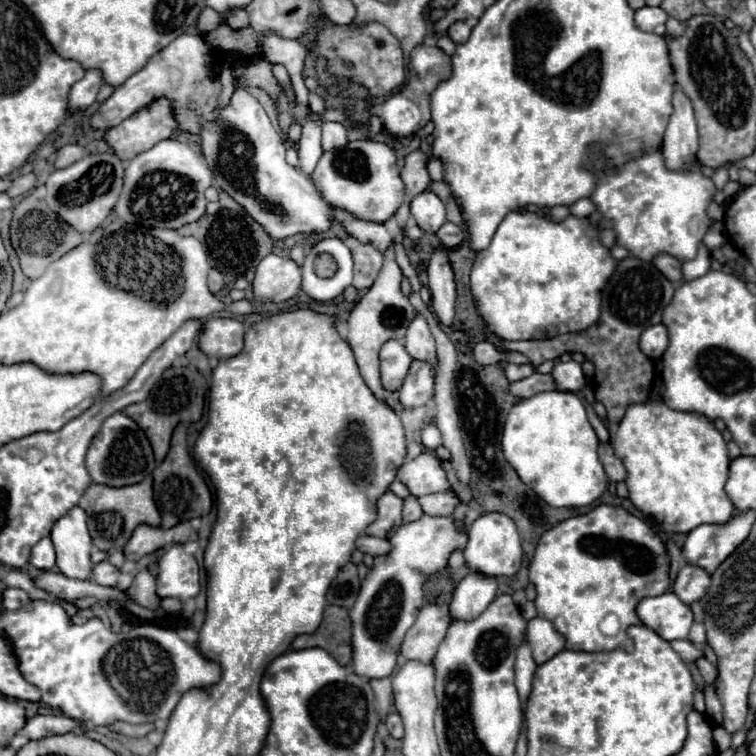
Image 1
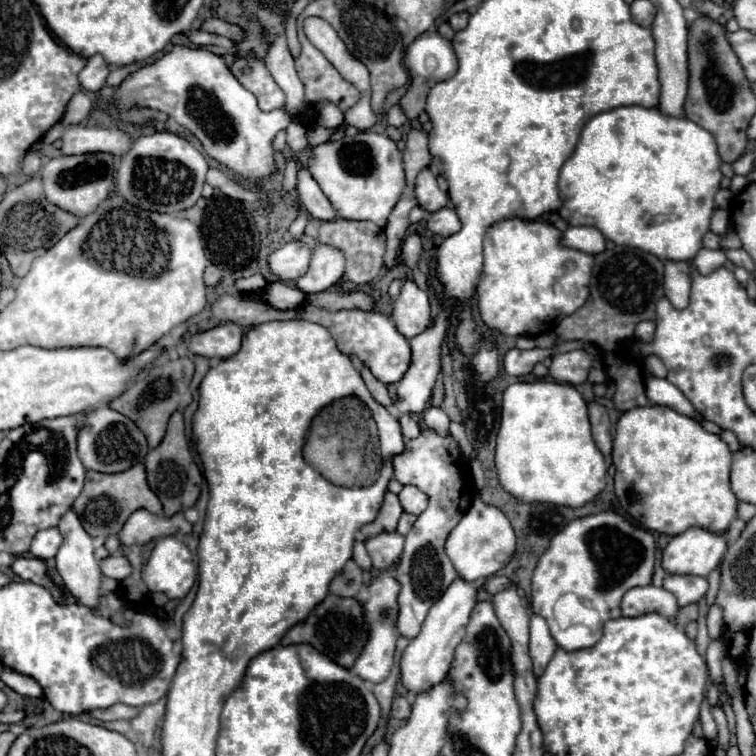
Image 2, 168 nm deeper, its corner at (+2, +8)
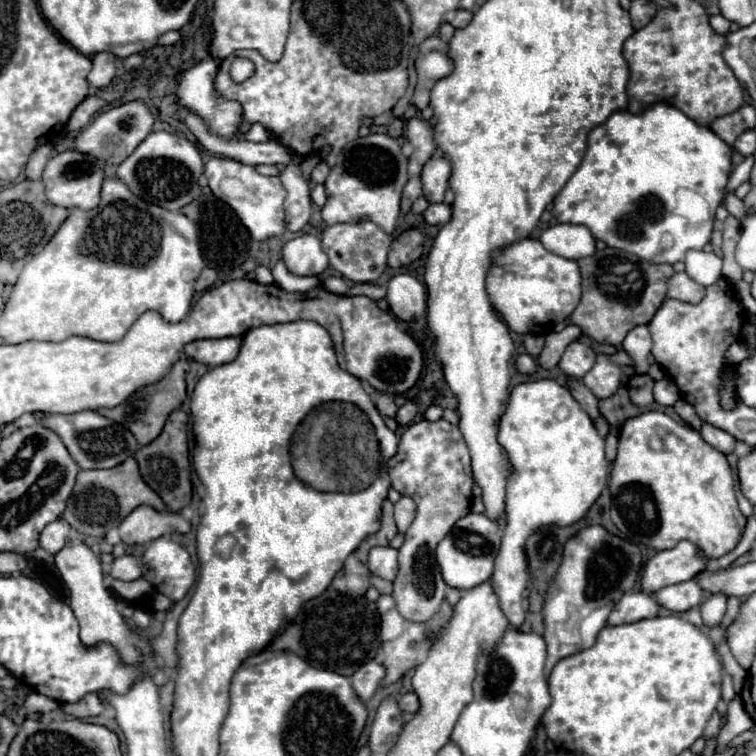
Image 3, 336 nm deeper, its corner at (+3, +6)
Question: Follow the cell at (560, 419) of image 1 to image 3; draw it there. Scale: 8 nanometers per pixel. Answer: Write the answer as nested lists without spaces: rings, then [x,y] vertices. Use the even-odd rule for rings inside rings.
[[[552,379],[520,383],[510,391],[500,417],[498,443],[502,445],[510,467],[506,479],[508,523],[490,583],[510,627],[518,631],[524,623],[522,593],[528,583],[524,553],[526,537],[542,525],[556,523],[566,527],[582,519],[606,487],[608,461],[604,459],[604,439],[598,435],[592,419],[572,393]]]

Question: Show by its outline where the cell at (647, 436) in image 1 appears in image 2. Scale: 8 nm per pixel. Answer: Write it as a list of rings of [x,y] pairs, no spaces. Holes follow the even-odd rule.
[[[651,405],[635,407],[625,411],[617,423],[613,443],[613,465],[615,465],[615,495],[625,513],[641,529],[679,535],[689,527],[701,527],[715,535],[729,531],[731,521],[737,517],[737,497],[731,491],[731,451],[719,435],[707,433],[695,419],[685,417],[669,407]]]

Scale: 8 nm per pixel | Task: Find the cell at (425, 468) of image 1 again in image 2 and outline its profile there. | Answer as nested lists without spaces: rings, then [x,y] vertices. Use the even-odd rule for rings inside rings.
[[[421,429],[419,437],[409,439],[405,443],[405,451],[393,457],[393,469],[395,479],[401,485],[415,485],[429,497],[427,509],[417,517],[413,529],[405,537],[405,549],[395,571],[395,577],[401,585],[401,591],[397,595],[397,629],[401,635],[413,639],[417,637],[429,609],[433,607],[433,601],[437,601],[445,593],[445,589],[459,577],[453,563],[445,555],[443,545],[449,529],[453,529],[453,525],[457,525],[457,521],[469,509],[475,487],[471,481],[469,463],[463,457],[457,441],[451,437],[451,433],[439,435],[435,429]]]

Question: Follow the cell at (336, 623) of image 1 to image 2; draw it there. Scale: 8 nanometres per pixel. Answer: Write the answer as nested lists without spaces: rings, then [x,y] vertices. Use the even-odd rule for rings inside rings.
[[[327,595],[311,613],[305,621],[297,623],[293,629],[285,633],[281,639],[281,645],[297,645],[297,643],[307,643],[315,647],[321,655],[331,659],[333,663],[351,669],[355,659],[363,653],[363,647],[369,639],[369,627],[365,623],[363,615],[363,605],[357,599],[345,599],[337,595]]]

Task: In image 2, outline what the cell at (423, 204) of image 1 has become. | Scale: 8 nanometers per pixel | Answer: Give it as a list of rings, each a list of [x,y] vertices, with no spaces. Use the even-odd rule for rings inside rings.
[[[427,167],[417,175],[415,183],[415,197],[419,205],[427,211],[437,211],[447,205],[447,193],[443,193],[437,185],[437,175]]]

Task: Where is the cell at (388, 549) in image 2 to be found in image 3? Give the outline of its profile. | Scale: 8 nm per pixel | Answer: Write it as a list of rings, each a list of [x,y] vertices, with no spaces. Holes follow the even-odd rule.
[[[374,547],[368,555],[368,569],[370,573],[394,581],[398,573],[398,549],[394,547]]]

